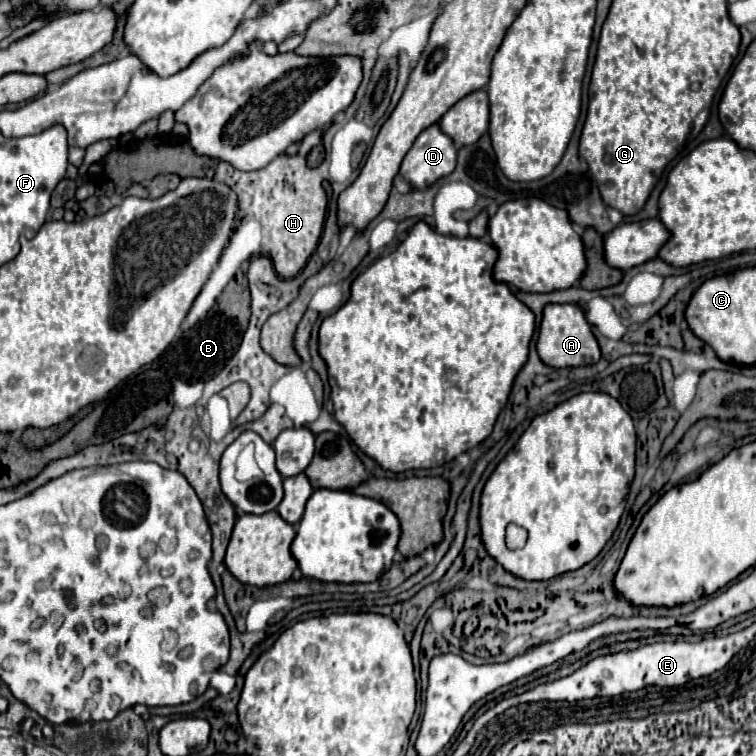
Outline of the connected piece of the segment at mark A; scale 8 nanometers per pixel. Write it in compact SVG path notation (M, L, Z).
M548 304L544 308L544 318L540 324L540 336L536 348L540 360L552 368L592 366L600 360L600 346L592 332L592 326L588 324L586 314L574 304Z

